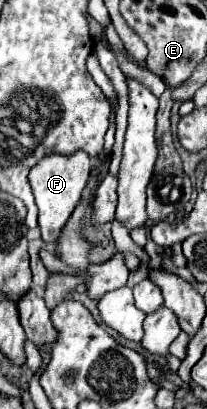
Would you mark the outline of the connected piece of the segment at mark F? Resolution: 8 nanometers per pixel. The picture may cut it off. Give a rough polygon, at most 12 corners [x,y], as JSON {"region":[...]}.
{"region":[[52,153],[30,169],[48,245],[80,203],[92,161]]}

